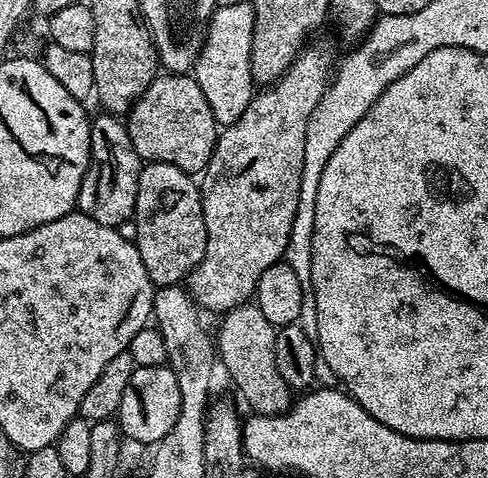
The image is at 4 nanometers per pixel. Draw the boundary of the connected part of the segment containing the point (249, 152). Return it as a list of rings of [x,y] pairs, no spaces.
[[[311,45],[305,46],[300,54],[296,56],[296,60],[288,67],[286,74],[280,79],[277,79],[275,83],[257,90],[255,94],[253,94],[250,105],[242,113],[242,117],[238,117],[238,121],[227,124],[227,126],[219,132],[216,148],[202,175],[202,178],[204,178],[204,183],[202,179],[202,198],[204,201],[204,224],[206,225],[206,249],[204,250],[202,261],[193,271],[189,272],[186,278],[186,291],[201,308],[203,308],[202,306],[209,307],[212,311],[223,313],[225,311],[232,311],[234,308],[239,307],[241,303],[249,302],[249,300],[253,298],[256,290],[256,278],[262,273],[266,273],[266,269],[270,269],[270,265],[274,265],[283,260],[284,249],[288,244],[290,229],[294,223],[294,213],[296,212],[298,201],[300,200],[300,166],[304,160],[306,125],[308,124],[310,113],[314,113],[318,101],[324,96],[328,83],[328,78],[326,79],[327,75],[327,53],[320,47],[311,47]]]

